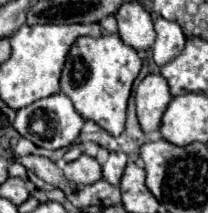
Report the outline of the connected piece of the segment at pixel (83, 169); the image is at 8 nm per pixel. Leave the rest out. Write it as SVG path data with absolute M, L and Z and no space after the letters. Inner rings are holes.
M80 156L74 162L68 162L64 166L64 174L74 184L94 184L102 178L102 168L92 156Z

